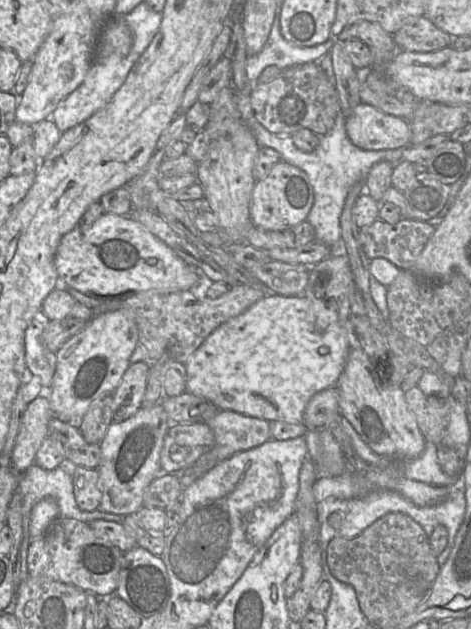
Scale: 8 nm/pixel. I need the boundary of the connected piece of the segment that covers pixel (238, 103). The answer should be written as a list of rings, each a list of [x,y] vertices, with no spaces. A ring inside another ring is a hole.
[[[246,82],[240,91],[233,89],[233,103],[241,113],[241,120],[254,135],[259,148],[271,147],[279,152],[281,160],[286,161],[304,172],[309,177],[314,191],[314,201],[308,213],[308,221],[315,230],[315,239],[332,248],[334,255],[341,245],[340,216],[344,202],[350,188],[356,183],[365,183],[370,168],[378,161],[386,160],[394,165],[403,160],[405,147],[364,150],[352,143],[346,130],[346,115],[341,110],[336,118],[333,128],[324,135],[319,135],[320,142],[312,152],[304,152],[297,148],[291,134],[272,133],[268,131],[255,117],[251,105],[251,91],[254,82]]]

